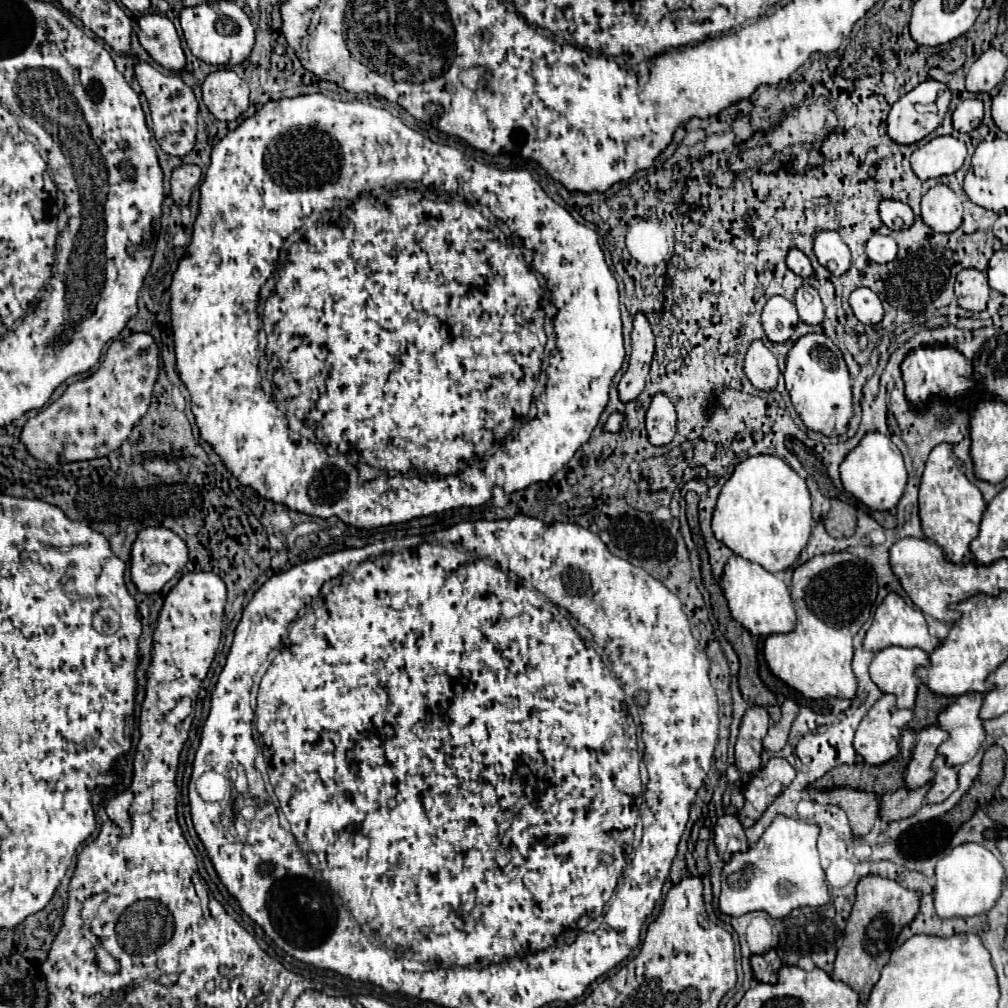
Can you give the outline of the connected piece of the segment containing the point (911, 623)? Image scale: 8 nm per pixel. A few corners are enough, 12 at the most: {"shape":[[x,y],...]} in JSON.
{"shape":[[897,594],[875,610],[863,648],[933,652],[939,638],[921,610]]}

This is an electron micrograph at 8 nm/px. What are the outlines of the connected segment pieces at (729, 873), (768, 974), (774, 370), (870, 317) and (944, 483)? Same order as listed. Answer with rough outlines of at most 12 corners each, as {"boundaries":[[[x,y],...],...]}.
{"boundaries":[[[777,816],[721,870],[719,910],[825,906],[819,826]],[[775,950],[751,956],[759,982],[777,982],[783,962]],[[761,340],[751,342],[743,370],[755,388],[775,388],[777,360]],[[869,288],[849,296],[853,314],[863,324],[879,324],[883,306]],[[949,444],[935,446],[919,486],[923,534],[949,562],[971,558],[983,496]]]}

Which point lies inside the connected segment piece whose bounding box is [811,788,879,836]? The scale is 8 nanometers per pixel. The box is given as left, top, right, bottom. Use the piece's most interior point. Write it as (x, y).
(862, 809)

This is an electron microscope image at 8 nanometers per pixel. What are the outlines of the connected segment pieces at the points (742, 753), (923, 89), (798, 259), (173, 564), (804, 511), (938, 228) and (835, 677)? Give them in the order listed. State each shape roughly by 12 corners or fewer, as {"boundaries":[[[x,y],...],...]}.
{"boundaries":[[[749,706],[741,720],[735,762],[741,772],[761,766],[769,714]],[[933,80],[901,96],[887,116],[889,138],[913,144],[931,134],[941,114],[917,112],[935,102]],[[791,248],[785,262],[797,276],[813,274],[809,258],[801,250]],[[145,528],[131,548],[131,580],[159,592],[189,562],[167,528]],[[769,454],[739,462],[713,534],[769,572],[811,536],[805,480]],[[945,184],[929,188],[921,218],[933,232],[961,226],[961,200]],[[849,552],[795,568],[797,626],[767,666],[805,698],[853,698],[851,640],[877,598]]]}

